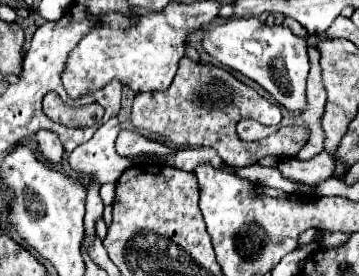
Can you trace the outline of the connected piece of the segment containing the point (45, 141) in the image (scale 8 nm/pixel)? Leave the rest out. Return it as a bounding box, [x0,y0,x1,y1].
[36,132,64,164]

